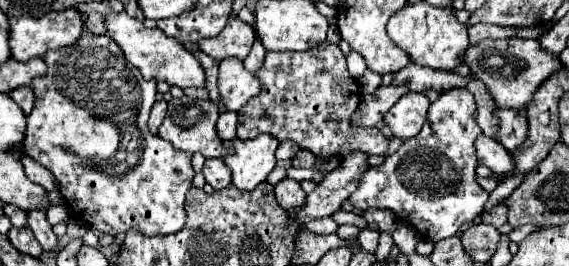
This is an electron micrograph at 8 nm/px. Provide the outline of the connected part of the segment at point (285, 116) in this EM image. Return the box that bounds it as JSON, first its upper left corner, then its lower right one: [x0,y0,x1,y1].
[237,42,389,158]

